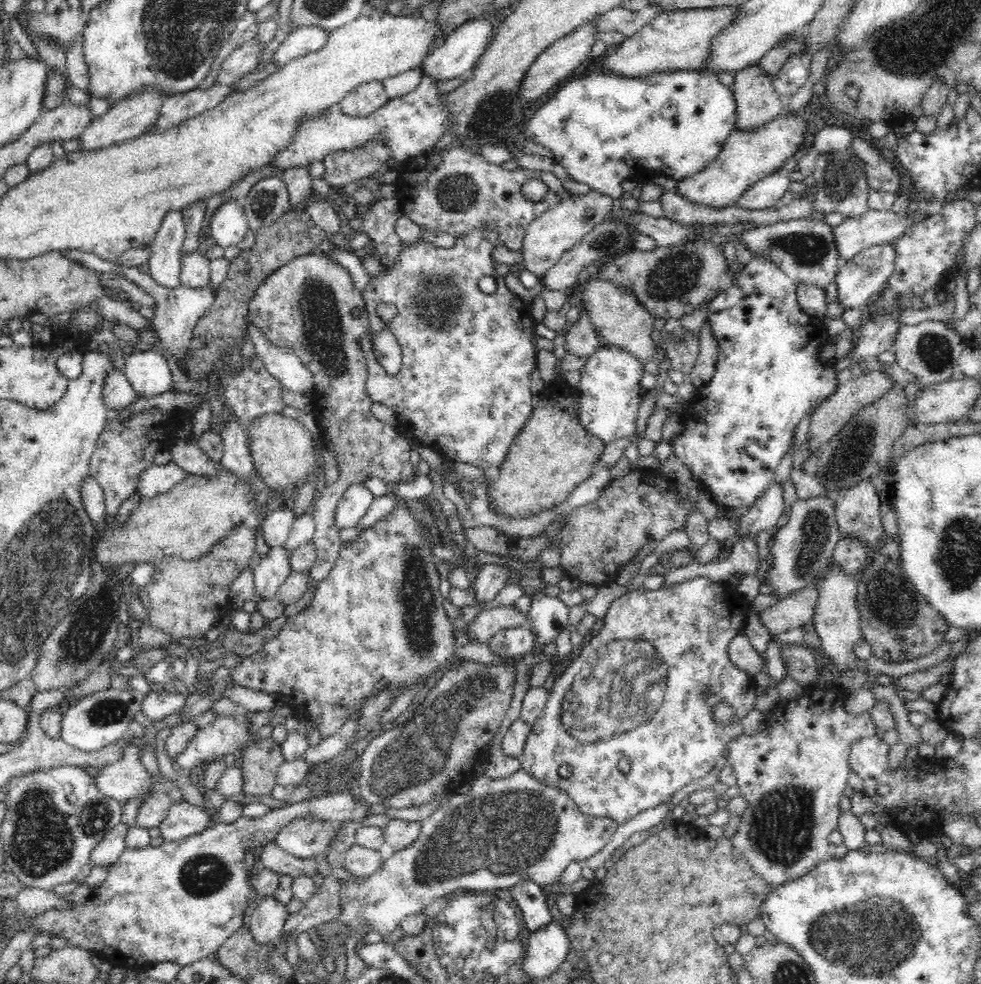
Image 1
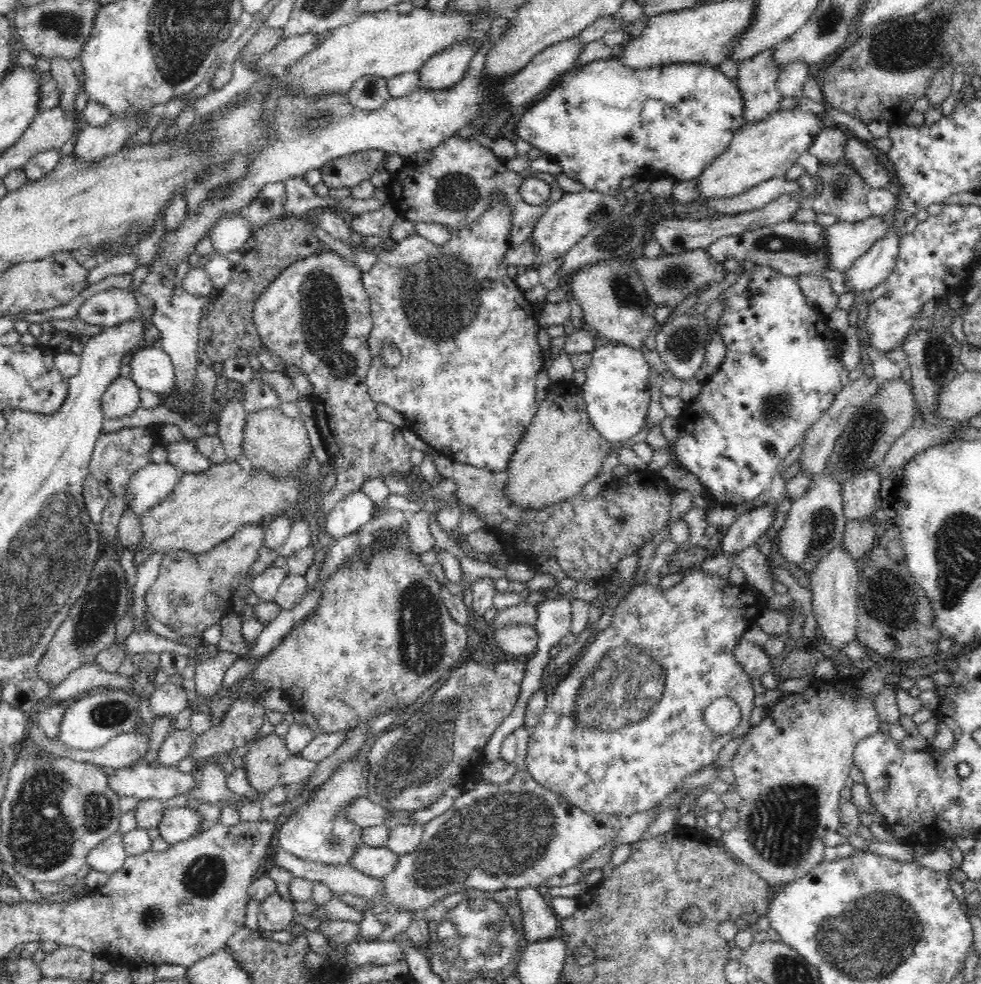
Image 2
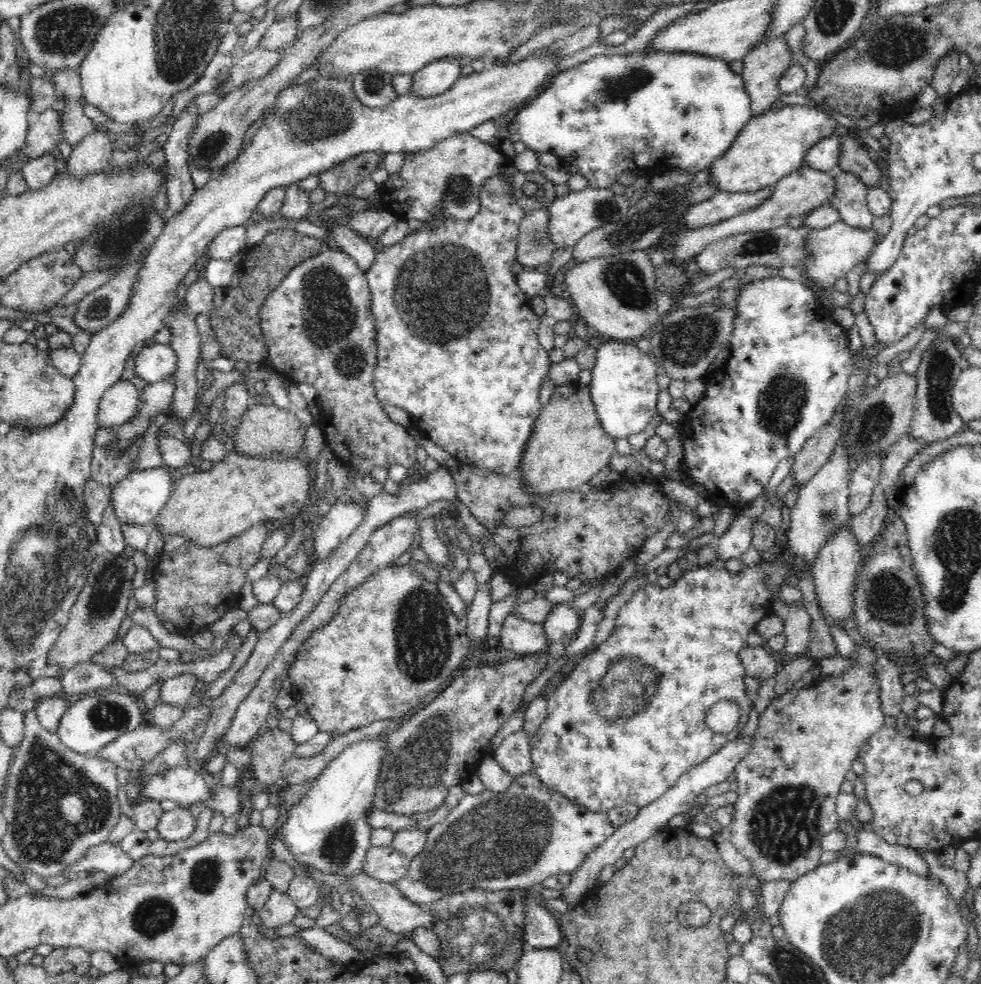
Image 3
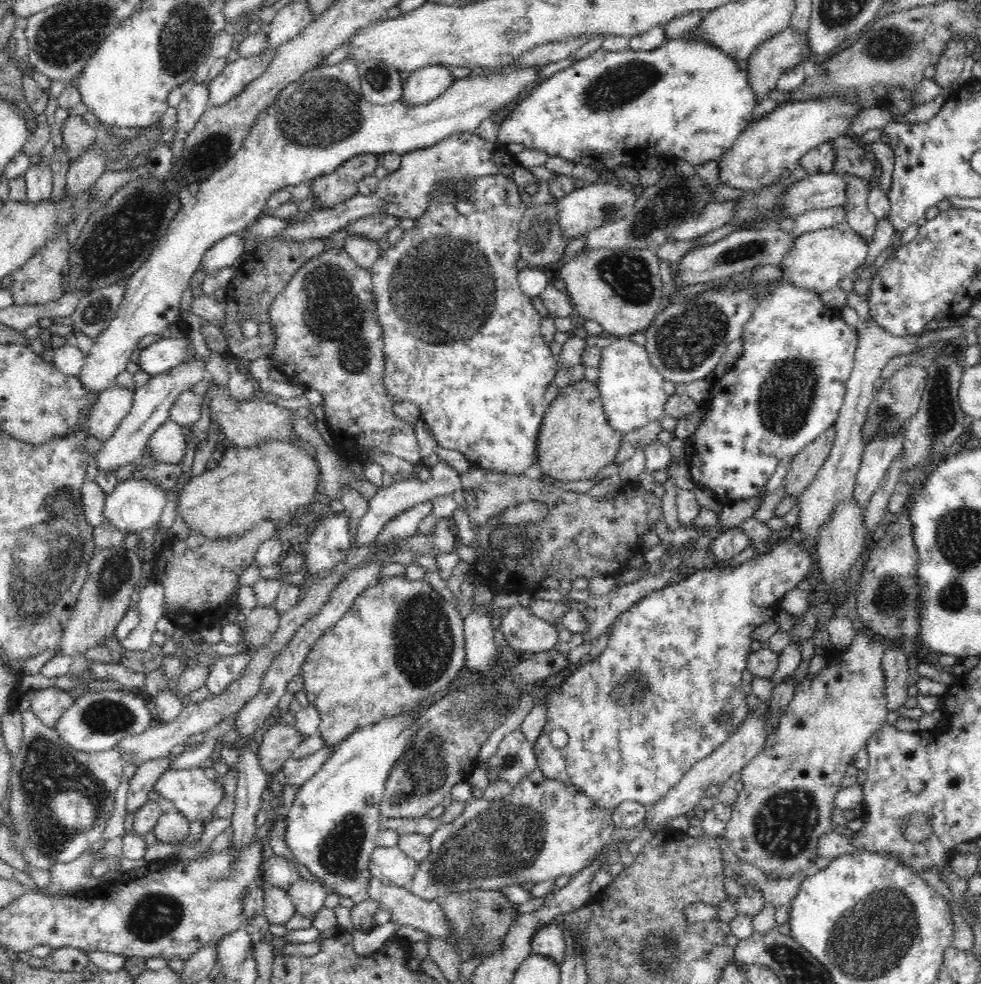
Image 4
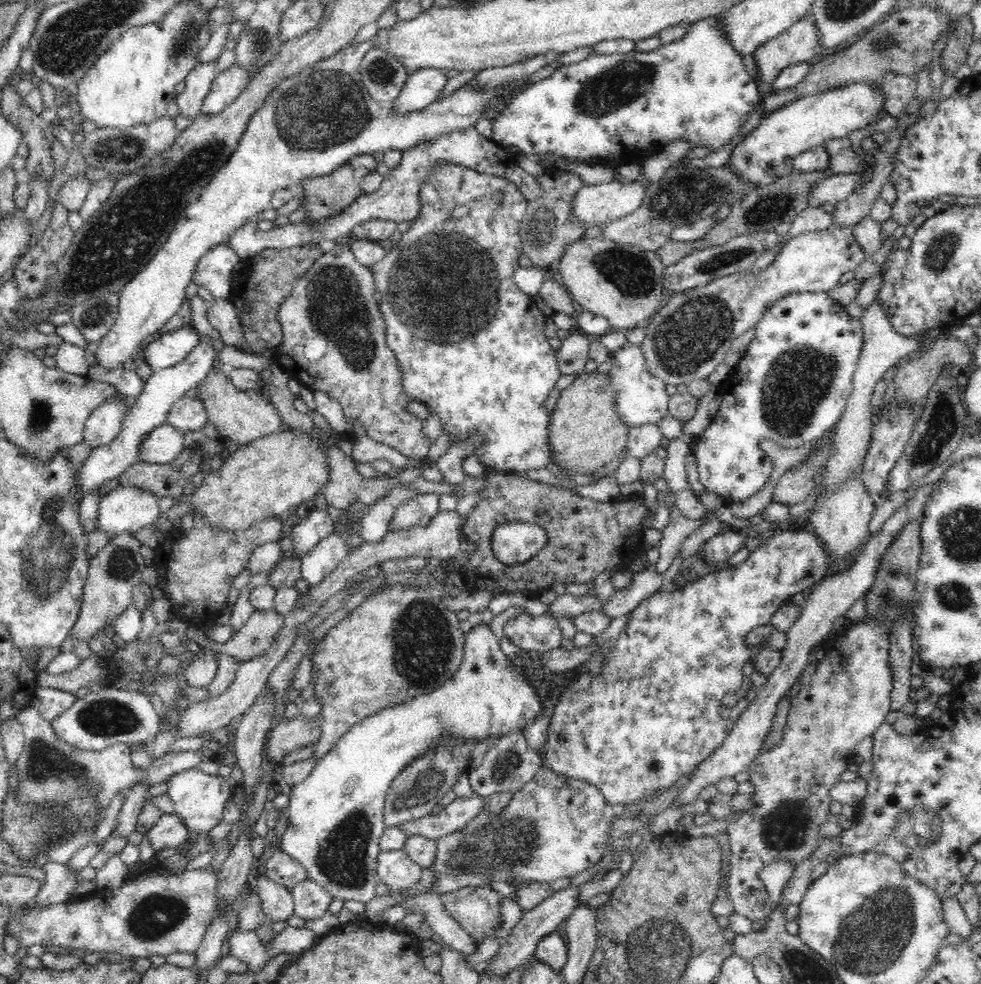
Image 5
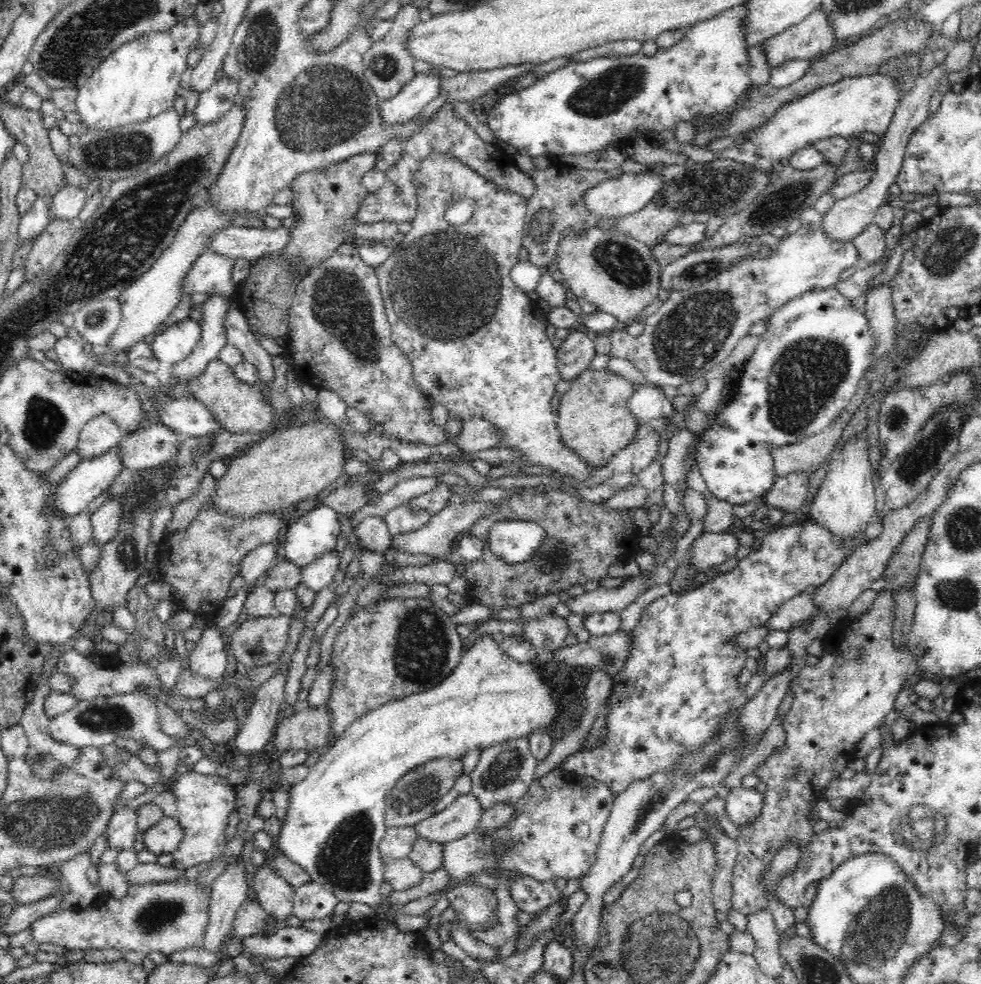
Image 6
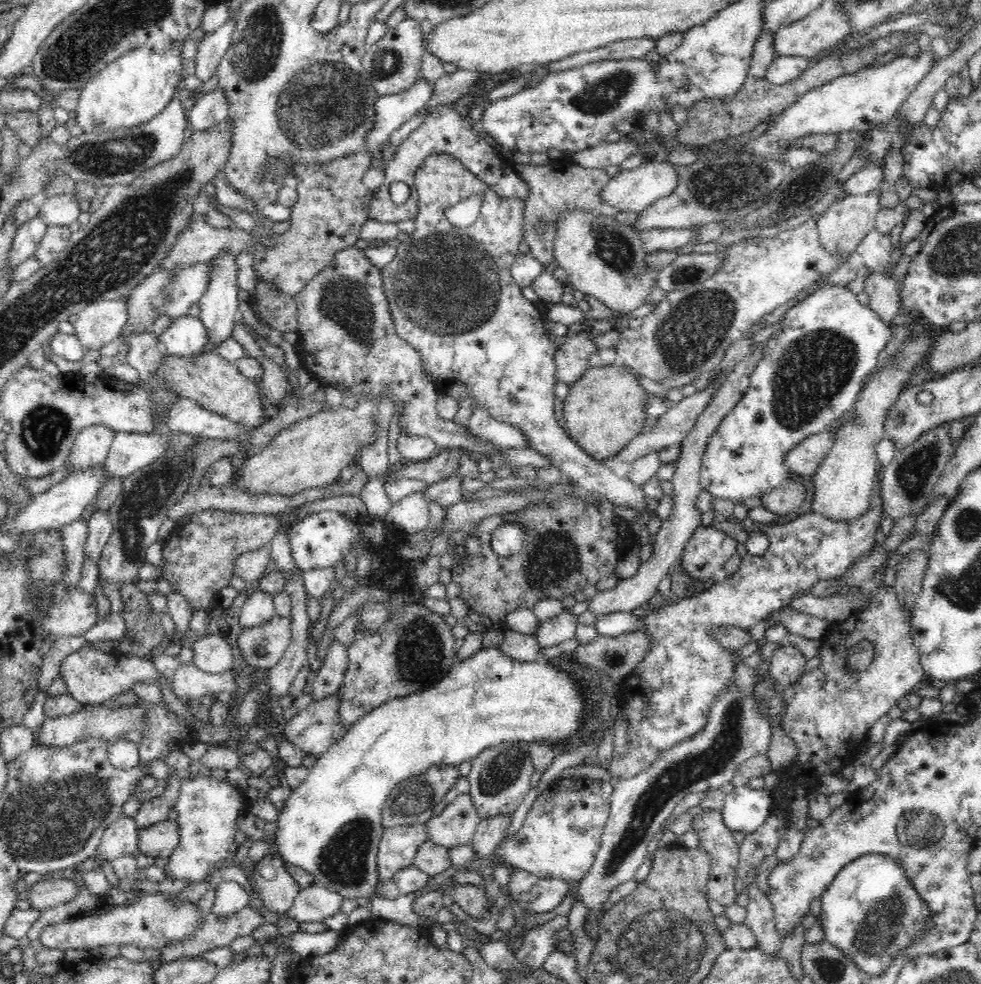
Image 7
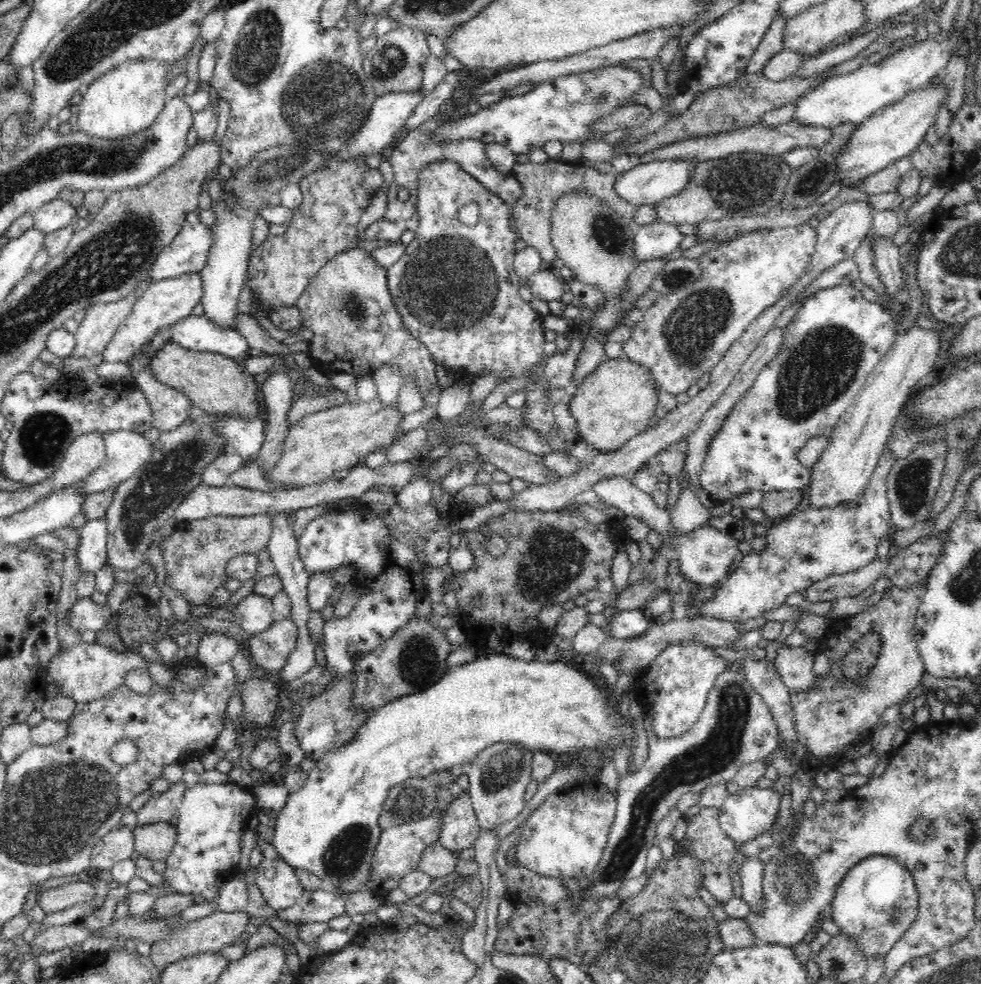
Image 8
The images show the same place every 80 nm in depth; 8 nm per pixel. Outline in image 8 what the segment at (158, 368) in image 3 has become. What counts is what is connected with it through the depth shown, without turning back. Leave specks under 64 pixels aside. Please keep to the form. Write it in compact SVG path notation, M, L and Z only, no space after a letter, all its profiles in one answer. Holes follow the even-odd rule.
M188 316L167 330L166 340L188 350L222 354L239 361L250 354L246 338L236 328L222 329L206 316Z

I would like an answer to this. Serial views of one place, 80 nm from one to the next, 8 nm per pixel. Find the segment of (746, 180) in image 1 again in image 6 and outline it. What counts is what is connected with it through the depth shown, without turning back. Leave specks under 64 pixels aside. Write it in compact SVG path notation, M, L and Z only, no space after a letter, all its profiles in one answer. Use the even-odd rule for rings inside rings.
M880 72L838 80L780 107L770 120L753 130L750 138L735 147L720 150L718 156L769 172L773 180L789 165L794 152L812 146L816 140L832 136L850 138L863 132L883 137L900 102L897 92L894 78Z

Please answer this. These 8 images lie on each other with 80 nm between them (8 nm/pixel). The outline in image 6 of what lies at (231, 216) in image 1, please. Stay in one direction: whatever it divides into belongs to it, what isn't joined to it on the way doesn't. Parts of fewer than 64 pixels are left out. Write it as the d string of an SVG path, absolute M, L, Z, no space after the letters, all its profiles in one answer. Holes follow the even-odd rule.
M205 251L187 273L181 299L188 294L193 297L196 294L217 293L233 298L236 286L232 280L234 265L233 258Z

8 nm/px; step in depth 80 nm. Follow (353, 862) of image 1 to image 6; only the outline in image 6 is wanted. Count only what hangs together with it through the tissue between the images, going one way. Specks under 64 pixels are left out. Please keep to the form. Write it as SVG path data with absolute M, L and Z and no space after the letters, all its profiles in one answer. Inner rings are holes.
M409 856L403 859L390 859L383 864L383 870L383 881L396 891L412 889L422 882L425 874Z

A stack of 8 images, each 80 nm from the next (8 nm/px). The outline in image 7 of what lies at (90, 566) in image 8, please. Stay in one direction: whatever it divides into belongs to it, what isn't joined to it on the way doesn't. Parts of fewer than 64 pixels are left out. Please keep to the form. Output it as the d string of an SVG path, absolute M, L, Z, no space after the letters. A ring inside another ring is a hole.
M110 510L96 511L89 520L88 539L85 550L85 557L96 561L100 558L102 550L106 547L109 539L112 537L112 519L110 519Z

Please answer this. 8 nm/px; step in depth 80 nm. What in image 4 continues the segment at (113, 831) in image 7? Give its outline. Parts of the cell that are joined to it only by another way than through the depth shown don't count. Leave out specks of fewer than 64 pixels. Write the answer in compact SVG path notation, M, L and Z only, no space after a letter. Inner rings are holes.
M171 756L158 758L138 765L134 777L130 781L131 789L127 797L127 812L136 816L136 812L149 802L148 794L152 792L154 784L171 768Z

